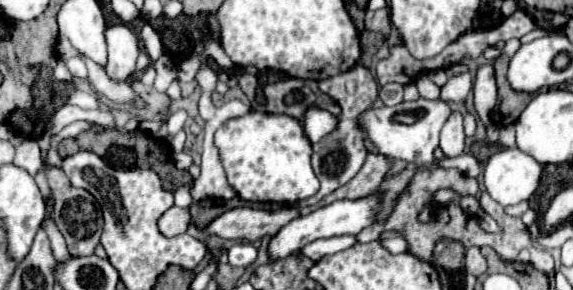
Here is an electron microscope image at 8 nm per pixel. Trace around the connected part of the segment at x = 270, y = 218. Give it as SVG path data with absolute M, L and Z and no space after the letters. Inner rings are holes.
M237 207L215 217L209 225L203 227L203 231L207 235L219 235L223 239L257 241L261 237L275 235L293 217L303 215L303 213L305 209L293 209L293 207L283 207L279 211Z

